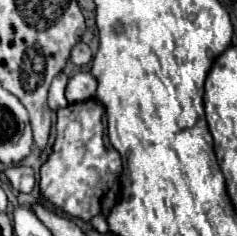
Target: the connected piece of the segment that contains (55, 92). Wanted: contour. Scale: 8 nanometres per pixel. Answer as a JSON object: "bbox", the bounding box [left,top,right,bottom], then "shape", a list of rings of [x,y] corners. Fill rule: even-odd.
{"bbox":[48,74,68,112],"shape":[[[58,74],[50,86],[50,92],[48,92],[48,106],[56,112],[60,110],[62,106],[66,106],[66,98],[64,98],[64,88],[66,88],[66,82],[68,78],[64,74]]]}

